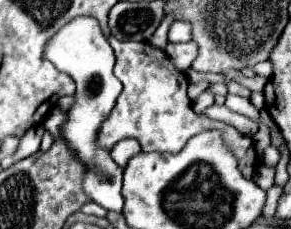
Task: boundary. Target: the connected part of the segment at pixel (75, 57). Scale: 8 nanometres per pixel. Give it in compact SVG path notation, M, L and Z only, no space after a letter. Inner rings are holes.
M80 16L67 23L47 47L47 59L75 81L75 95L73 105L67 109L67 121L59 127L63 141L69 145L73 155L81 159L85 165L85 179L83 179L83 193L89 201L101 205L107 211L121 211L123 209L123 195L121 195L121 181L123 169L111 159L111 151L99 147L97 133L101 123L109 117L111 109L115 107L117 95L121 93L121 81L113 75L115 55L109 42L103 35L96 19Z

